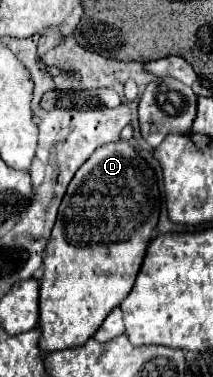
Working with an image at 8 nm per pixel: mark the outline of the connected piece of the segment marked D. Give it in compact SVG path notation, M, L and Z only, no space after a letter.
M115 141L101 145L79 167L61 201L57 223L45 249L43 279L39 283L39 349L53 353L73 349L85 343L101 327L103 319L129 295L139 267L145 257L147 243L159 219L161 193L153 169L133 151L131 145Z

